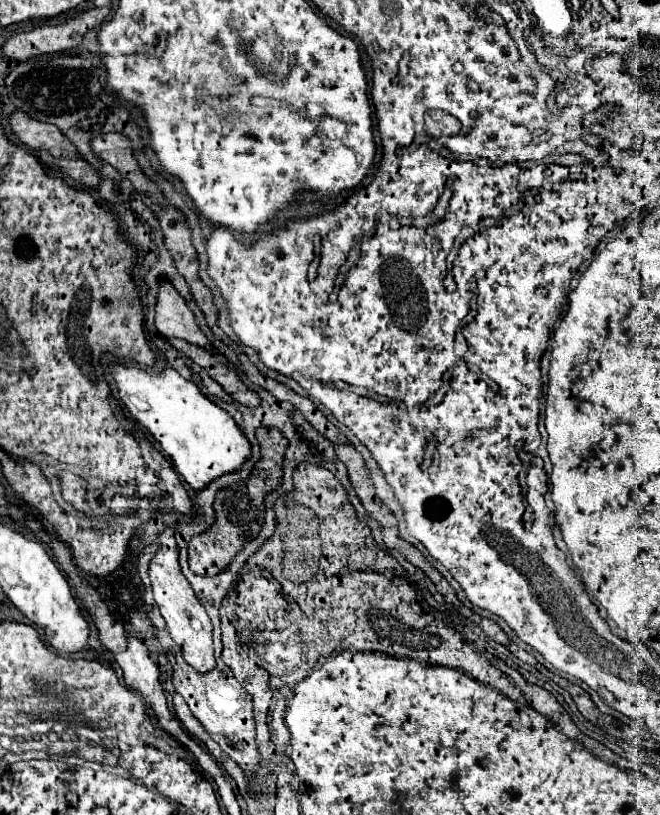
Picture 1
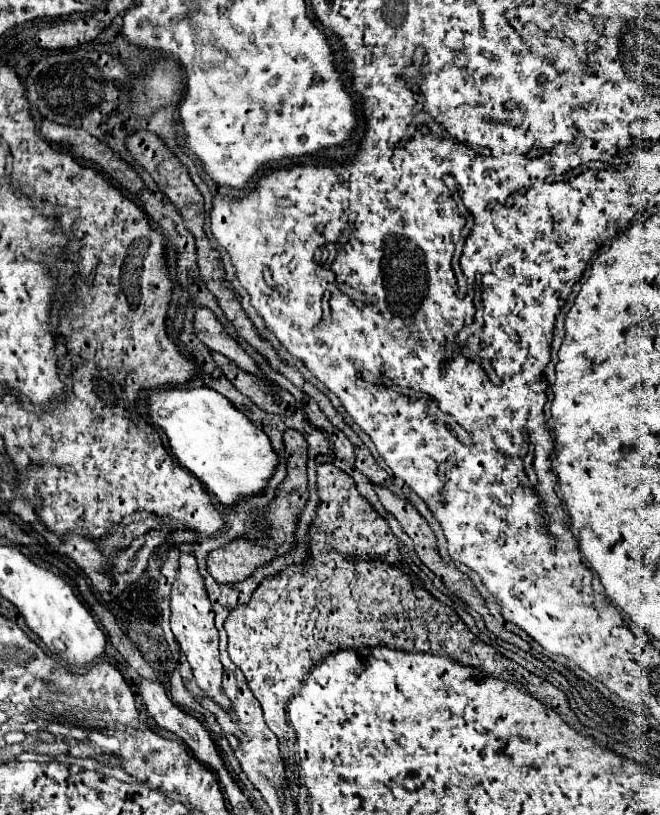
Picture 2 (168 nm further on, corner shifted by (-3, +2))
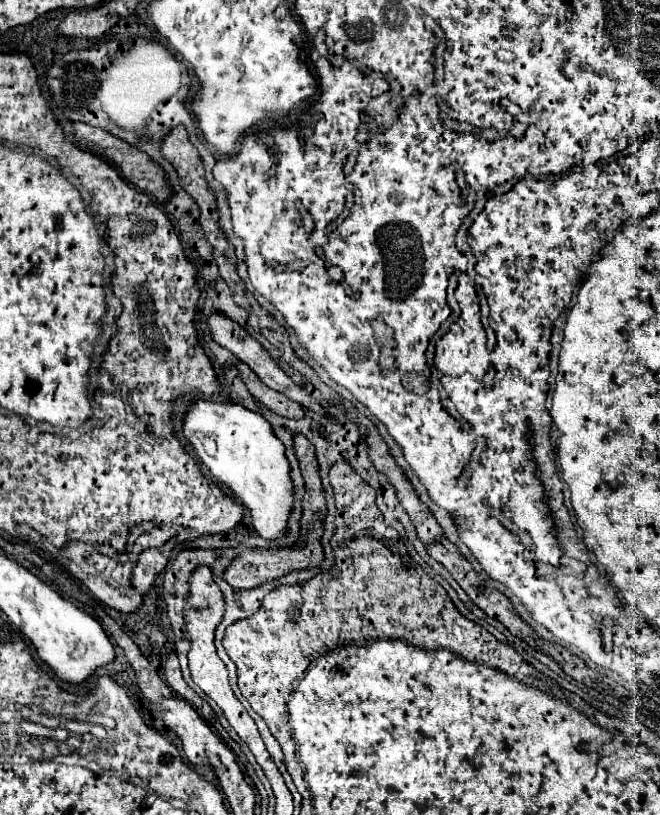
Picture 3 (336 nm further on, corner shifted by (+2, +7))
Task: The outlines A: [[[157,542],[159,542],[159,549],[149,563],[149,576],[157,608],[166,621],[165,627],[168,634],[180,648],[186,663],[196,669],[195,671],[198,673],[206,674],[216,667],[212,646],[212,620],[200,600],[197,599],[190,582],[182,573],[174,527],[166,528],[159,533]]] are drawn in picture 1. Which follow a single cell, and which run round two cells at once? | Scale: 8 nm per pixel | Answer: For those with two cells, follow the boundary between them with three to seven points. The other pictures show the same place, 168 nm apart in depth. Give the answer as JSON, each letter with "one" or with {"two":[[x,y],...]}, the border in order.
{"A":"one"}

